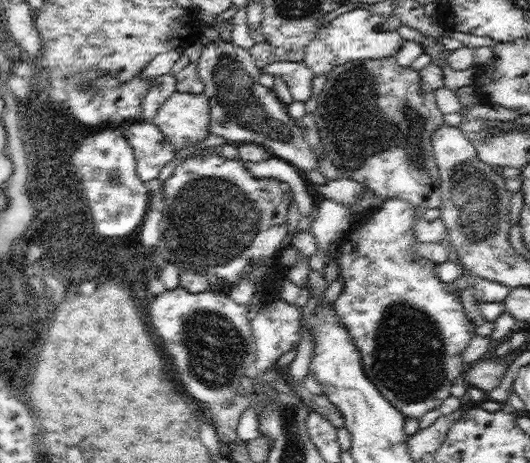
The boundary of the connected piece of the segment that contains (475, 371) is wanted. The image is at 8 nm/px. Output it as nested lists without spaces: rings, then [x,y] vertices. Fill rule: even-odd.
[[[497,359],[497,361],[483,361],[475,367],[467,367],[461,375],[461,381],[467,385],[467,387],[473,387],[473,389],[479,389],[483,393],[487,391],[493,391],[499,381],[503,379],[505,371],[507,371],[507,365],[509,365],[509,359]]]

